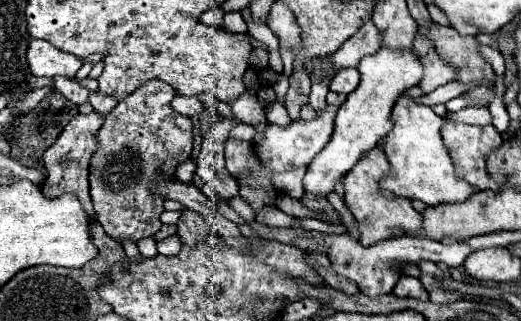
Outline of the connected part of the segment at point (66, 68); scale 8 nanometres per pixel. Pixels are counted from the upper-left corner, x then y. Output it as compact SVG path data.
M37 38L29 40L27 62L35 76L73 78L75 72L81 68L81 62L77 56L73 56L69 52L61 52L51 42L37 40Z

